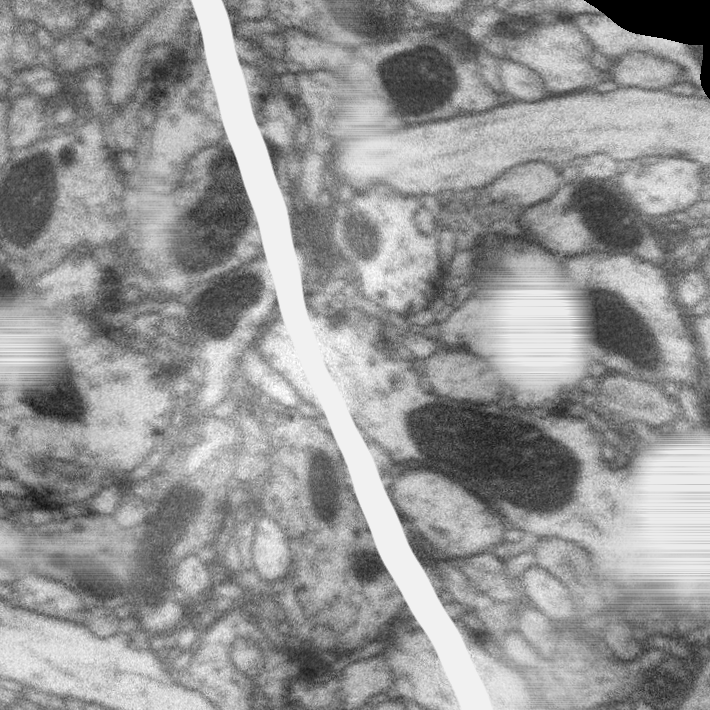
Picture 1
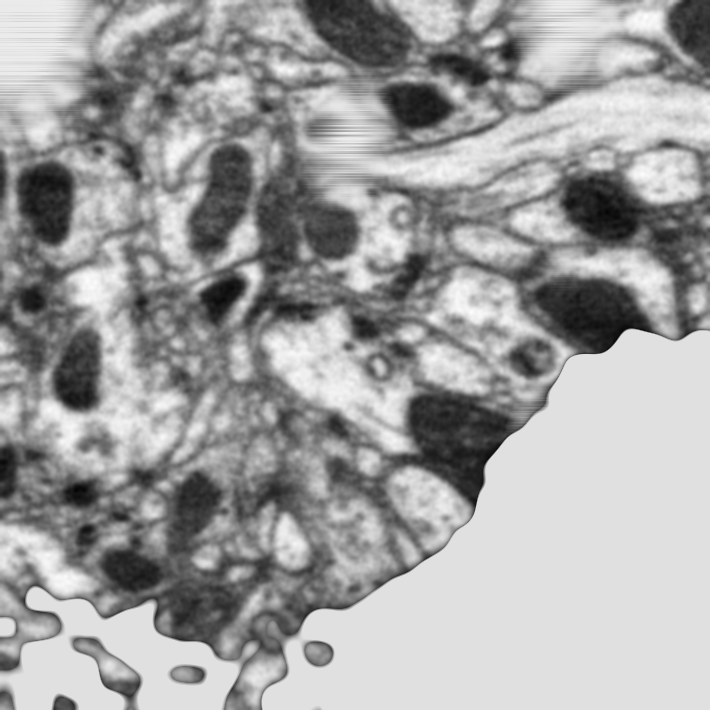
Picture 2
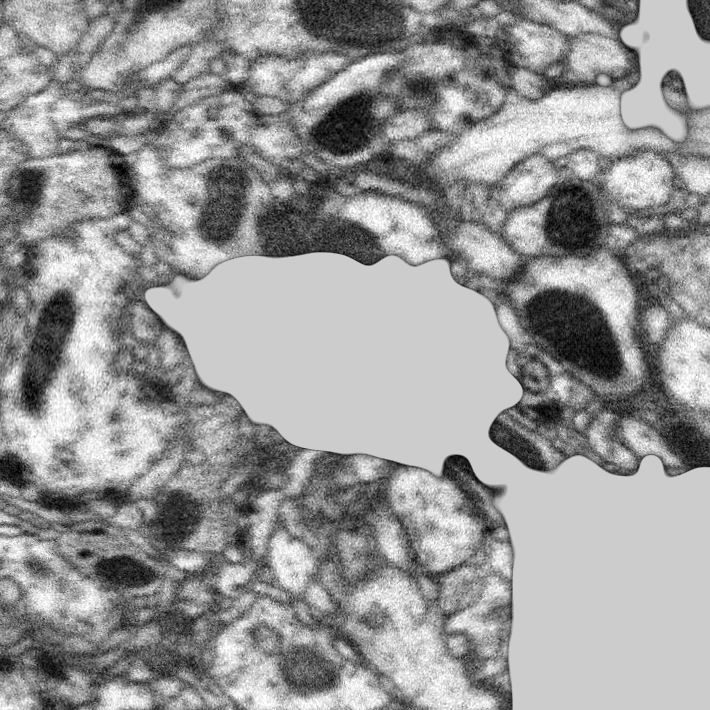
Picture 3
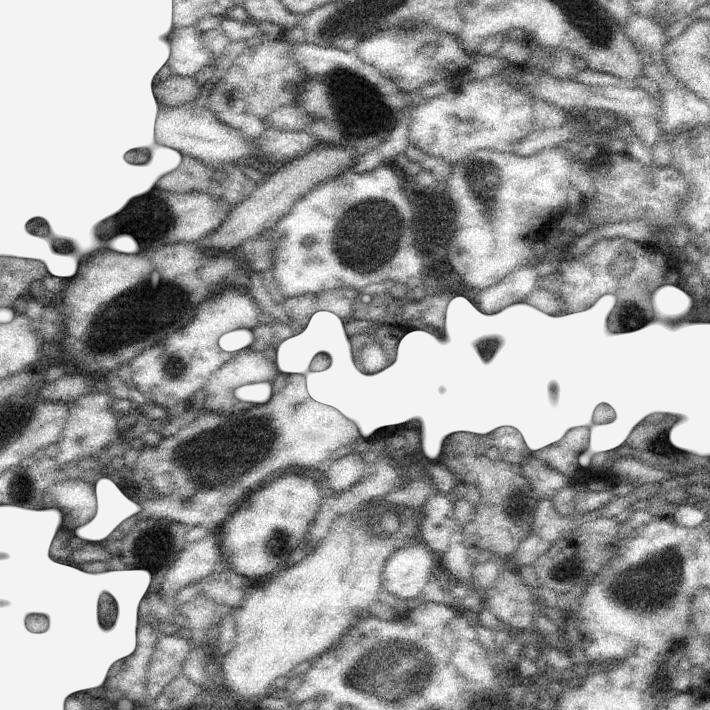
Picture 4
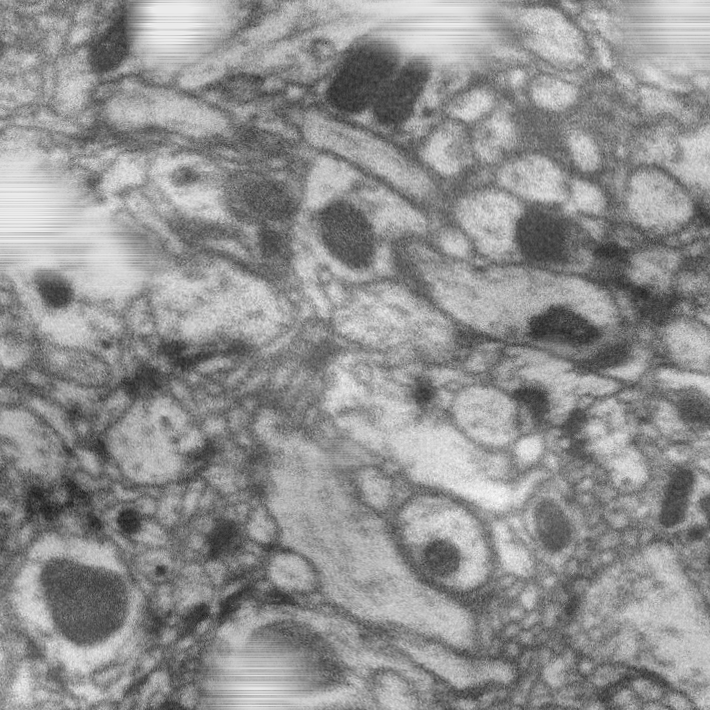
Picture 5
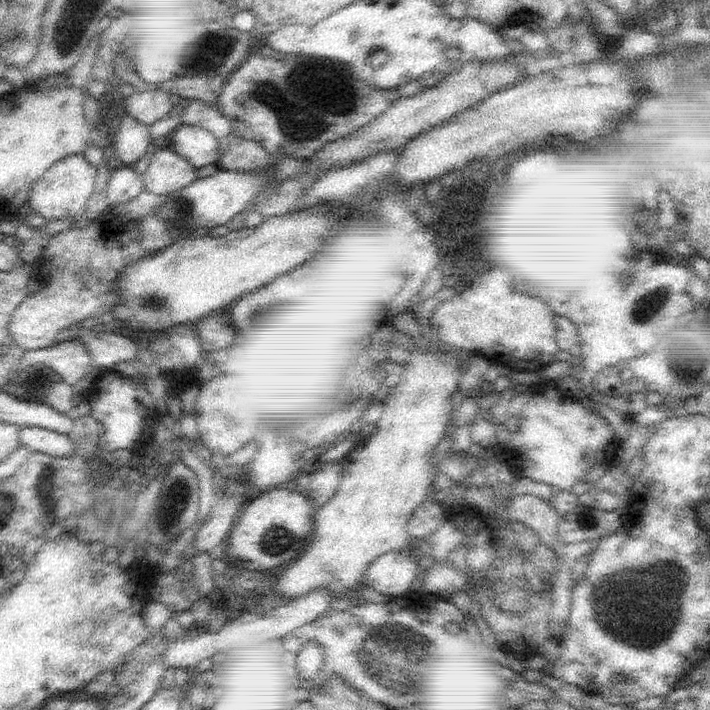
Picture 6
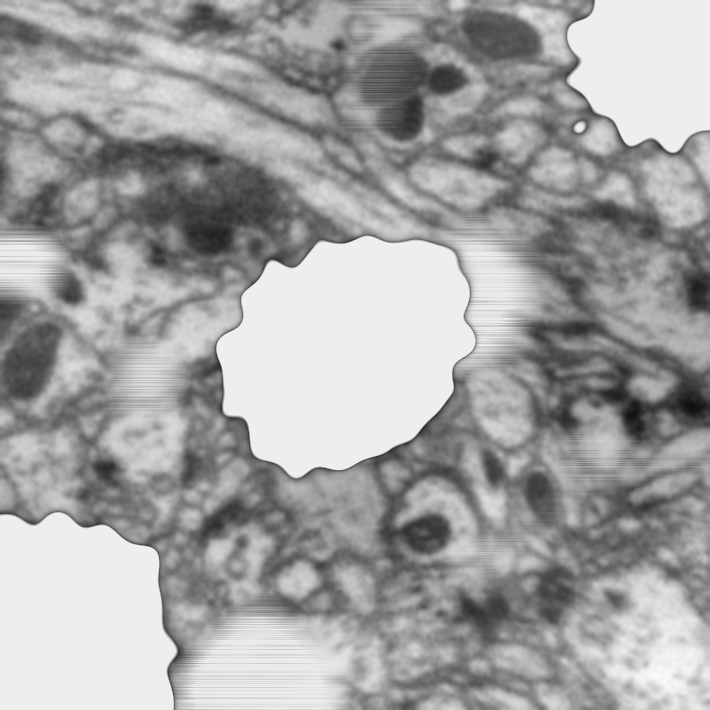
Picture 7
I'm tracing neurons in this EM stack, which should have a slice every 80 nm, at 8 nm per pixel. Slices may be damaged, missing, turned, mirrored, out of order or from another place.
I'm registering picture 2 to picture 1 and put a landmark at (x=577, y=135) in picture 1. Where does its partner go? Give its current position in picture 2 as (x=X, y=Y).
(x=573, y=134)

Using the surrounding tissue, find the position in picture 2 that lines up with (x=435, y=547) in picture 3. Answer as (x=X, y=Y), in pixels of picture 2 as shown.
(x=438, y=542)

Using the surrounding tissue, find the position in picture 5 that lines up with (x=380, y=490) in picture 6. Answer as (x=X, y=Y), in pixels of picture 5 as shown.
(x=314, y=500)

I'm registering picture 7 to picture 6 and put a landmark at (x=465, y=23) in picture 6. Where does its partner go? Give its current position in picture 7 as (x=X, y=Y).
(x=263, y=24)

